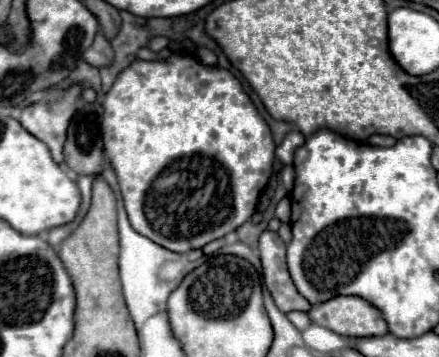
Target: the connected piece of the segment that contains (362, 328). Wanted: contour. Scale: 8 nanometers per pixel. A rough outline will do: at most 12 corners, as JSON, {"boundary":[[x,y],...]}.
{"boundary":[[360,297],[314,305],[316,325],[354,339],[388,333],[380,311]]}

